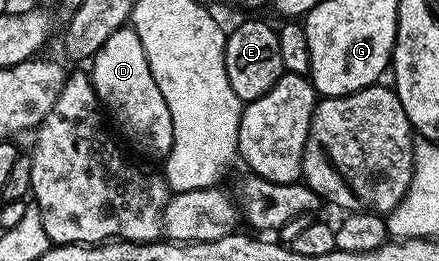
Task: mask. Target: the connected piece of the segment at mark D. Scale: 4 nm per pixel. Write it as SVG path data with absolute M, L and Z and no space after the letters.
M125 27L114 31L114 35L110 35L91 58L91 65L90 76L96 97L107 116L116 120L125 139L144 157L167 157L174 143L170 107L166 107L158 83L154 83L154 75L150 75L150 63L146 63L146 51L142 51L142 39L138 39L136 30Z

